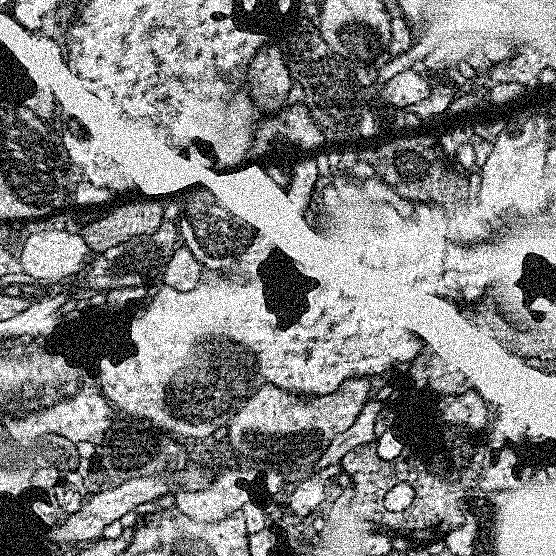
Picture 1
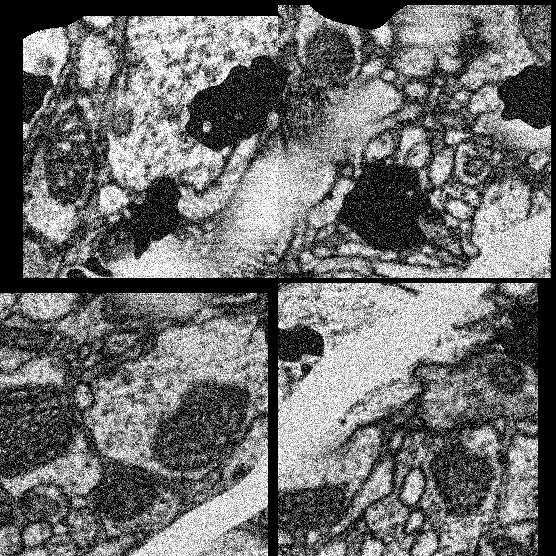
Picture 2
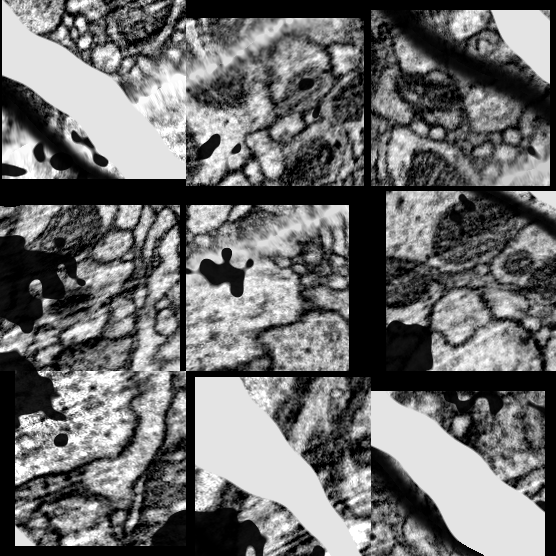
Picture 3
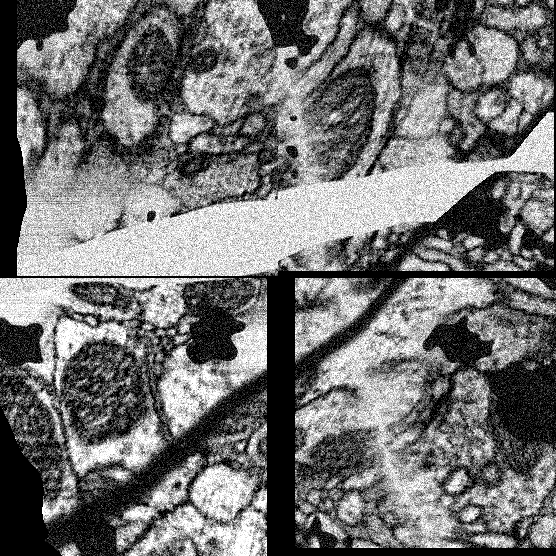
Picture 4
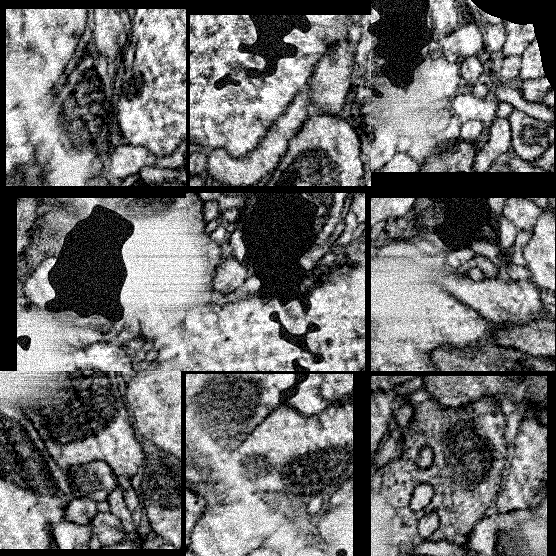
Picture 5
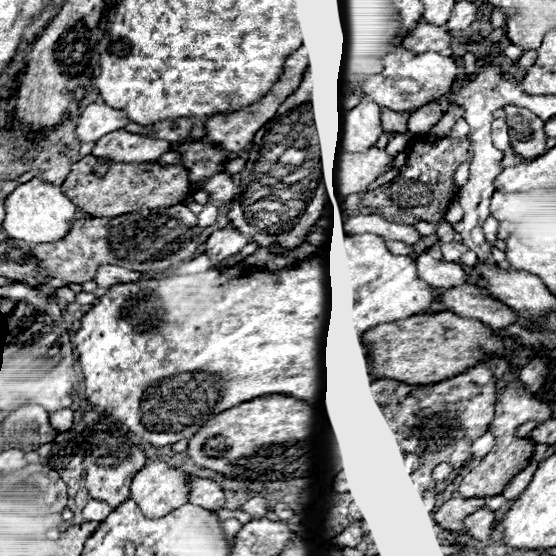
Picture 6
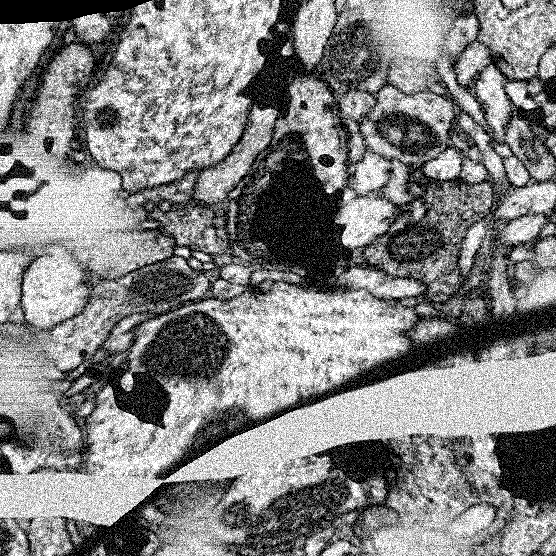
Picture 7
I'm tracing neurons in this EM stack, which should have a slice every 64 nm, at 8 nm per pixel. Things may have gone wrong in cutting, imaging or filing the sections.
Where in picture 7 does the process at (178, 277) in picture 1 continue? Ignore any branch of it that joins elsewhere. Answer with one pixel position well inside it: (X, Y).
(237, 275)

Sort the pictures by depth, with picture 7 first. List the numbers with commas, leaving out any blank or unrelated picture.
7, 3, 6, 4, 5, 2, 1

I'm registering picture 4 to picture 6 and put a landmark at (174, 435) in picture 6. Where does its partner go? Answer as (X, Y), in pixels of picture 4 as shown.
(230, 439)

